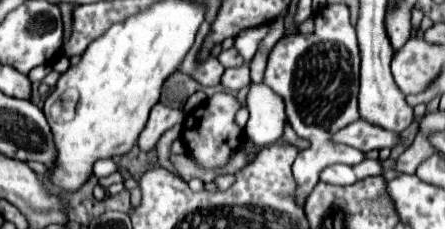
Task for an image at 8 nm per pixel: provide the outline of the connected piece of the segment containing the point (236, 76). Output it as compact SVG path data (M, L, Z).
M243 64L241 68L227 68L223 72L223 78L221 78L221 86L229 92L239 92L241 88L249 86L251 78L249 78L249 66Z

